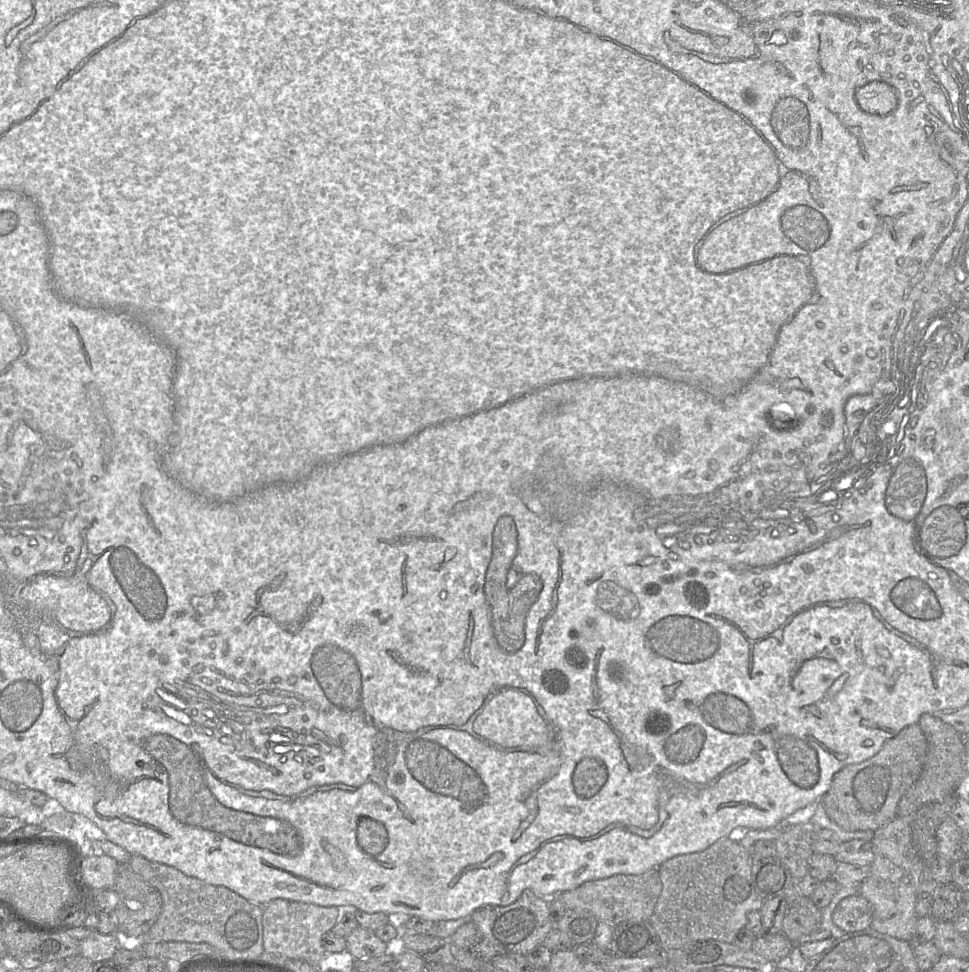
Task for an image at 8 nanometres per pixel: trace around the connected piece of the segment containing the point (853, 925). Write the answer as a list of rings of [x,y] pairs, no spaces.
[[[855,894],[841,900],[832,914],[836,926],[844,932],[857,932],[871,927],[872,906],[869,901]]]

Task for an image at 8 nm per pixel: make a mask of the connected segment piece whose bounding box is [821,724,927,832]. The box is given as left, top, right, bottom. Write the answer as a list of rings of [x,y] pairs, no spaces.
[[[918,724],[887,740],[873,757],[835,774],[821,802],[828,817],[846,831],[876,831],[897,816],[901,798],[918,781],[927,755],[927,741]]]

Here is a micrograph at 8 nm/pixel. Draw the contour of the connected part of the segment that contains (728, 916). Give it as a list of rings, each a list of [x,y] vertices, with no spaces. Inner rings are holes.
[[[729,837],[716,841],[702,851],[674,856],[657,869],[662,890],[650,917],[650,924],[664,950],[676,950],[687,943],[703,939],[733,943],[740,930],[746,927],[748,913],[762,908],[764,900],[758,895],[752,882],[751,852]]]

